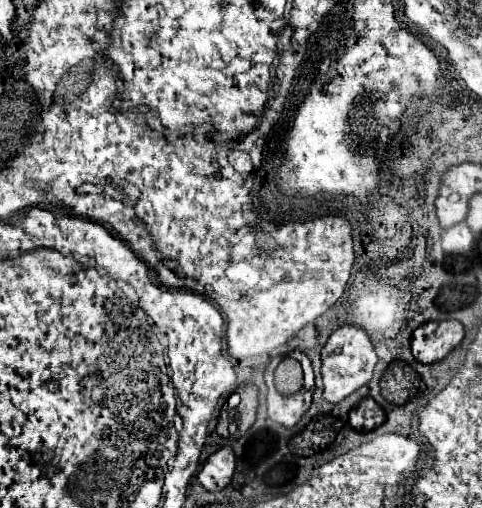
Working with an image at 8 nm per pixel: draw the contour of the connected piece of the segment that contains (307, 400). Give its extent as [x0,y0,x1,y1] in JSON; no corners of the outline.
[265,351,315,427]

